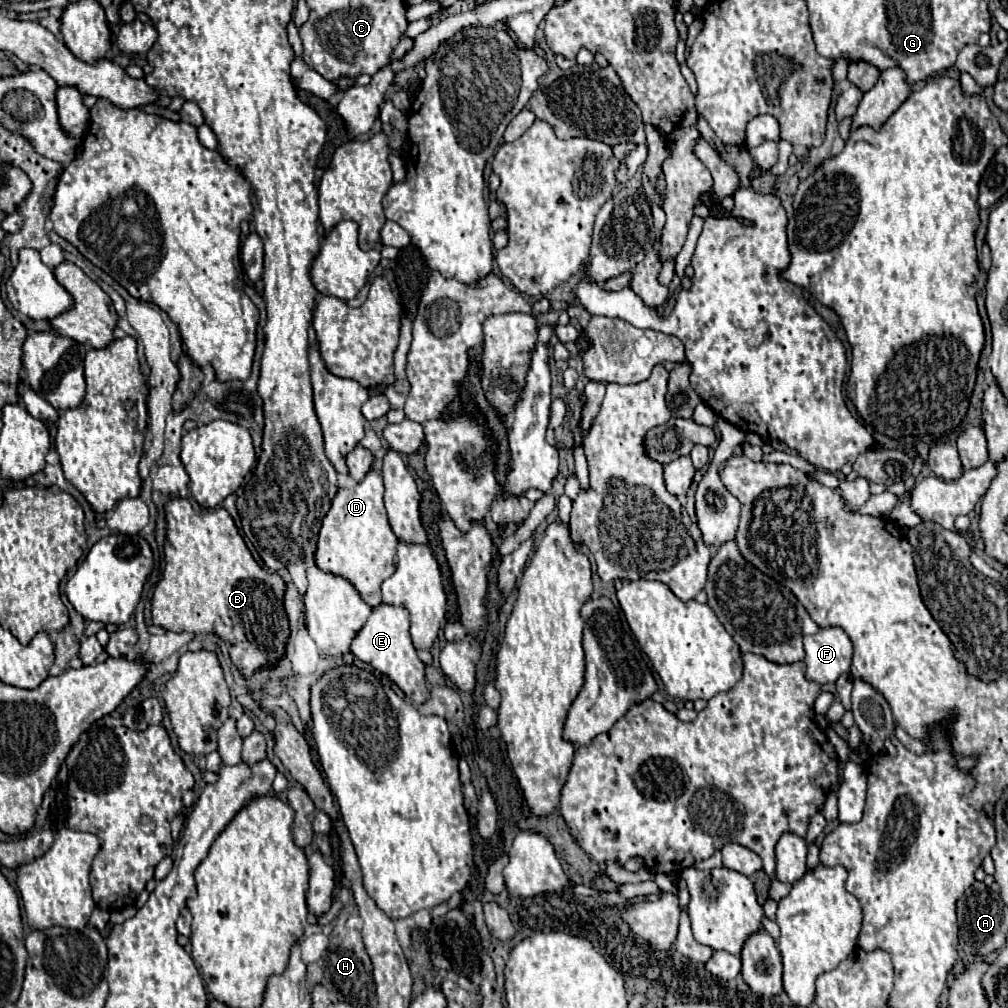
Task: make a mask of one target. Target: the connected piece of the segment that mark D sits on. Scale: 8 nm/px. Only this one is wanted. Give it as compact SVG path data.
M370 468L362 482L354 482L349 475L338 474L338 487L332 506L322 520L316 564L326 572L350 580L366 604L378 606L382 602L380 584L392 576L396 568L398 544L382 502L382 474L376 468Z

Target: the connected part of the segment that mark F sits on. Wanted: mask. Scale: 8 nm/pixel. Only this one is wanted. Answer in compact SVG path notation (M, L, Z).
M838 626L822 628L818 634L804 636L806 650L806 678L818 684L836 682L836 678L850 670L852 642Z

